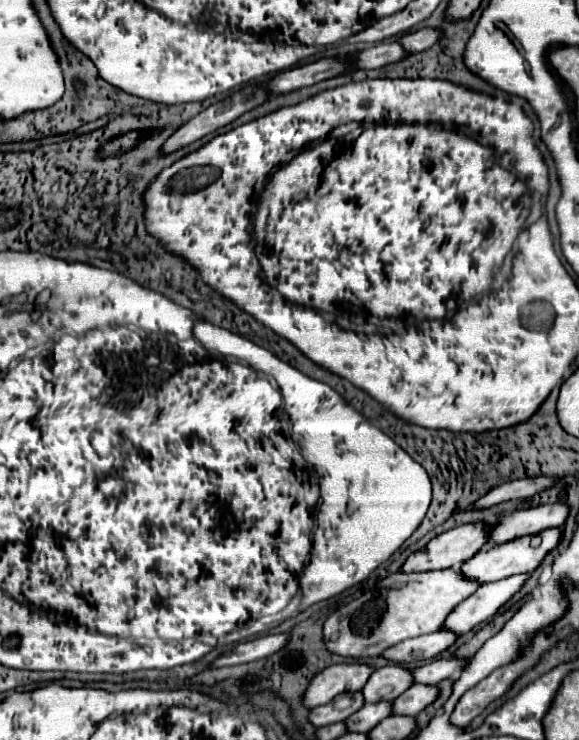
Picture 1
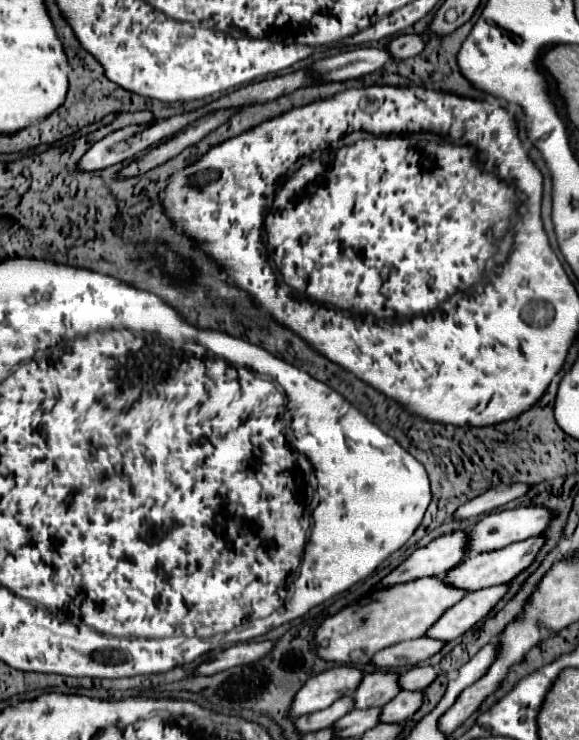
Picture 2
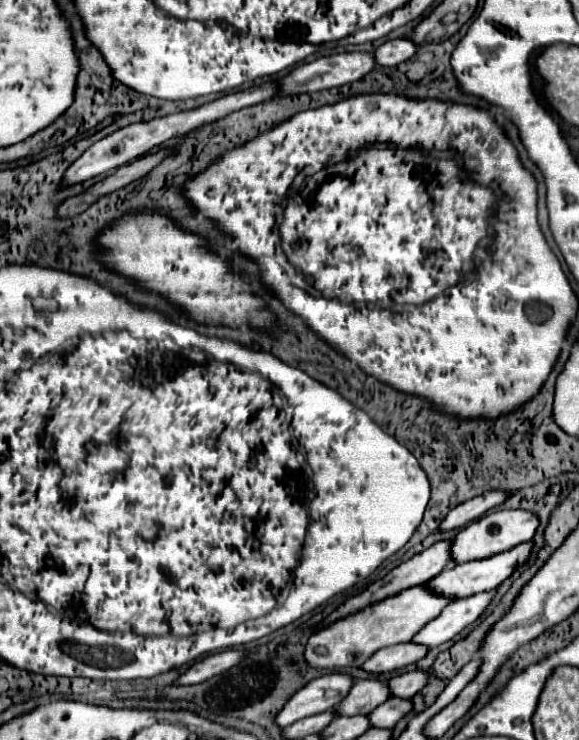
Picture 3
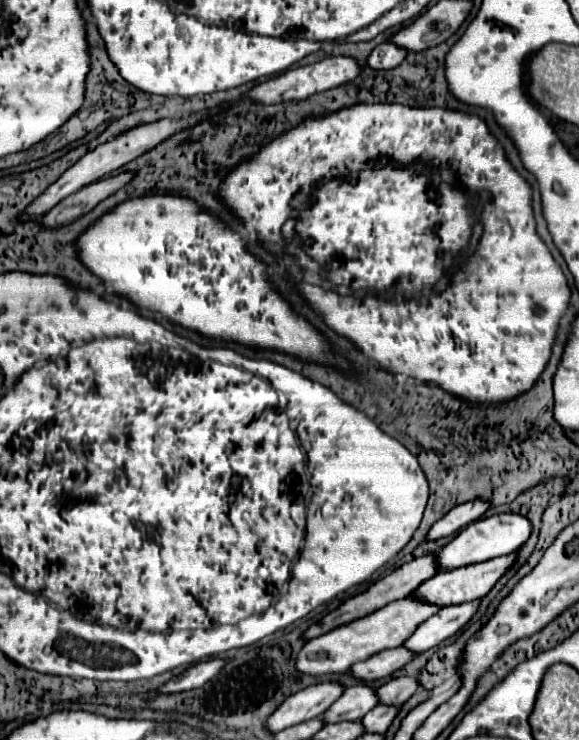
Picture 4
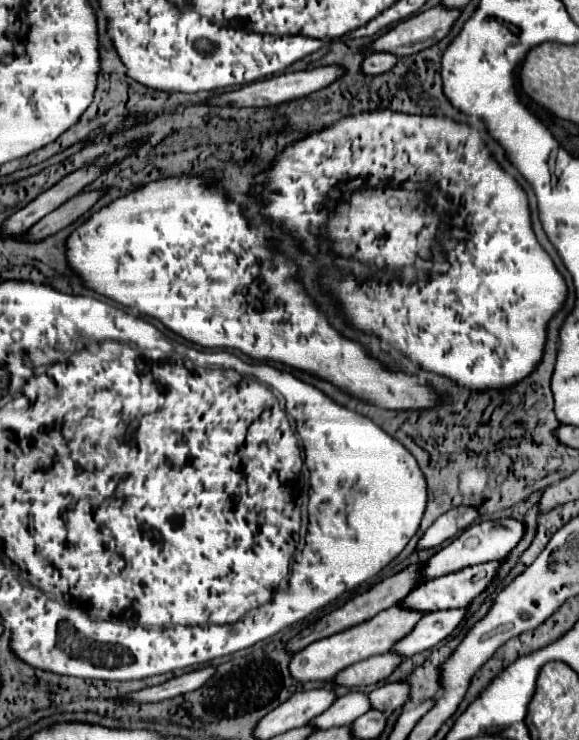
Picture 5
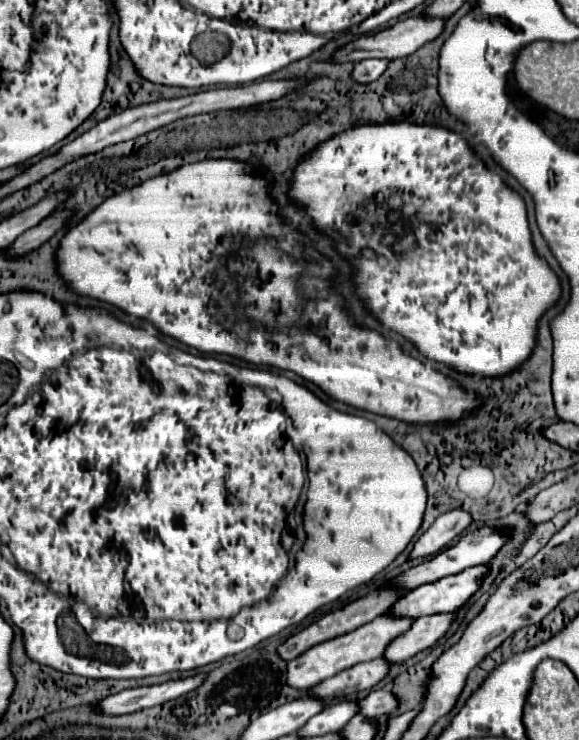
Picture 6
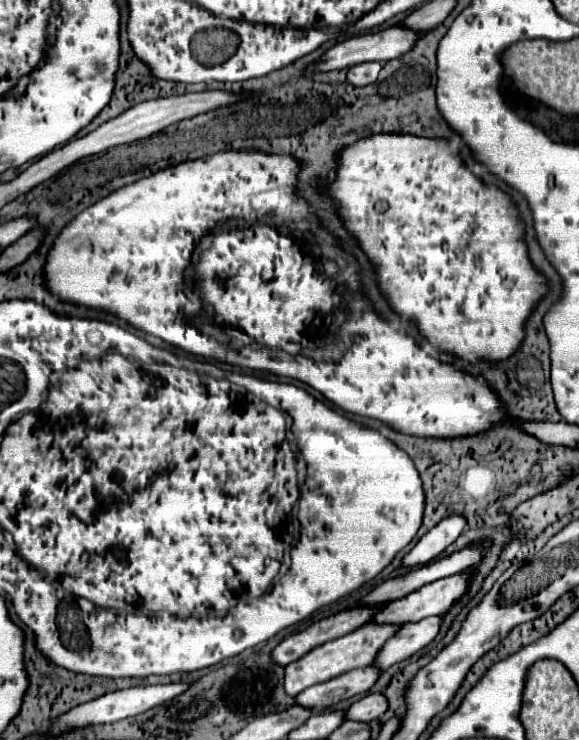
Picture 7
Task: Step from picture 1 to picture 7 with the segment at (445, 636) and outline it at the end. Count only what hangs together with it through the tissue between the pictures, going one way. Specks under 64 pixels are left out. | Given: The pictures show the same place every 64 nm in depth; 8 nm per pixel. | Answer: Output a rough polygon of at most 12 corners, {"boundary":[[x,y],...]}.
{"boundary":[[374,664],[300,692],[296,702],[320,712],[368,692],[382,670]]}

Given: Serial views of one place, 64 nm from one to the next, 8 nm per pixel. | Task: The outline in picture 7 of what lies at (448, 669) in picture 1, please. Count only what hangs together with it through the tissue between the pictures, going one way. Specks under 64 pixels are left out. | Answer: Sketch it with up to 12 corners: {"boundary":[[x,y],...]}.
{"boundary":[[366,694],[346,710],[346,720],[372,722],[388,710],[384,694]]}

